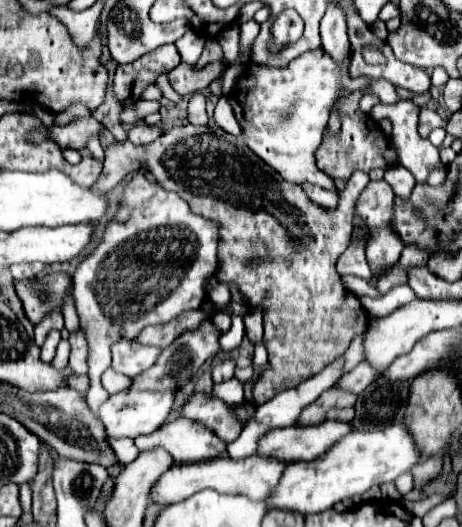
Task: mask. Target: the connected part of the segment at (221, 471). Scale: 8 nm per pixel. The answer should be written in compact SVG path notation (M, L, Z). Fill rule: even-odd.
M248 456L242 460L234 458L210 458L208 462L196 462L188 466L174 464L172 470L166 470L158 480L156 486L150 490L150 498L154 504L166 506L180 502L184 498L190 498L192 494L212 488L220 494L244 494L252 500L264 500L278 484L282 472L286 468L286 462L276 460L276 458L258 458L258 456Z

